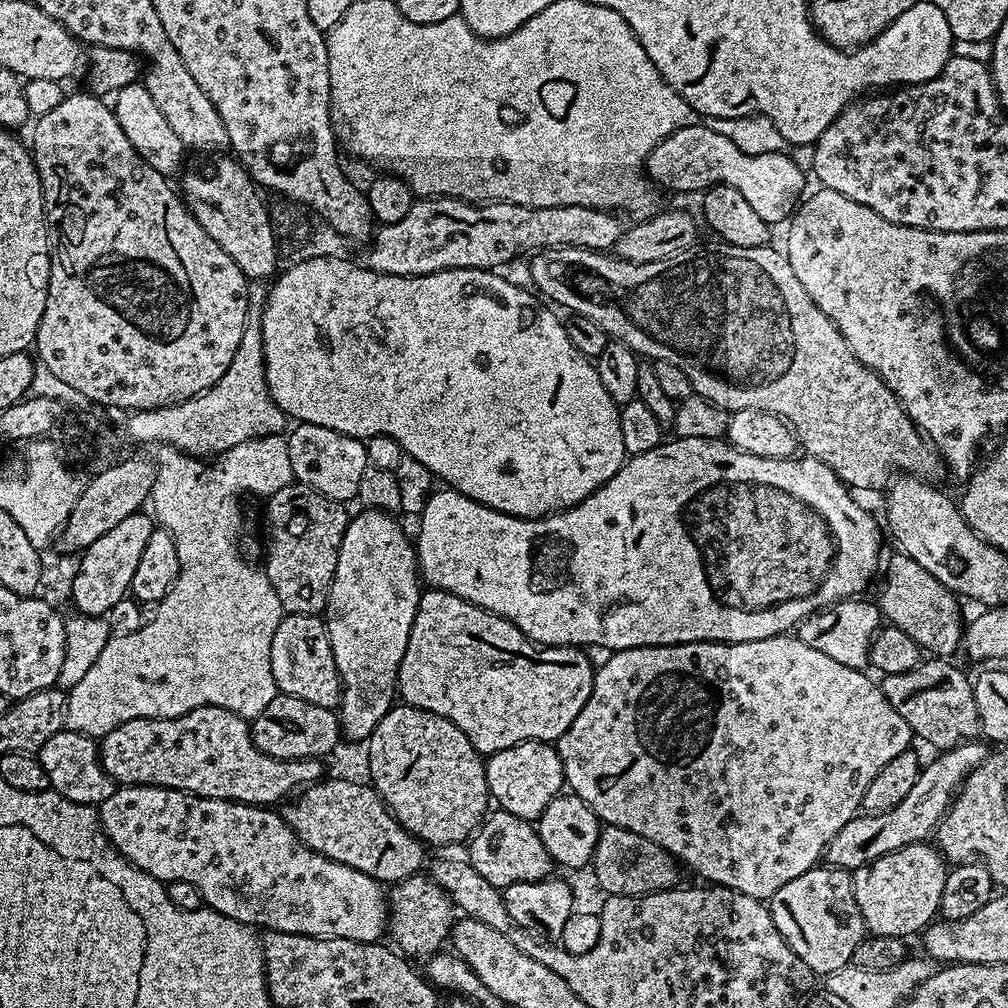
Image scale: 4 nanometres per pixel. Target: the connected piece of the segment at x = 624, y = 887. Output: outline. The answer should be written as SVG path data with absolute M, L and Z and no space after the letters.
M604 824L592 855L590 872L596 875L596 884L608 896L649 896L655 892L669 892L681 883L681 865L658 842L634 834L622 826Z

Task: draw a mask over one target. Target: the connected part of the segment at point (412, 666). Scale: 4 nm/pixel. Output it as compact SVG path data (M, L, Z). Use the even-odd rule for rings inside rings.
M429 587L420 593L420 605L410 626L410 638L406 642L406 654L402 654L396 683L403 703L454 722L454 726L470 738L477 752L491 754L527 740L559 740L570 722L578 718L578 710L586 706L593 675L587 654L579 647L546 648L534 644L506 618L440 588Z

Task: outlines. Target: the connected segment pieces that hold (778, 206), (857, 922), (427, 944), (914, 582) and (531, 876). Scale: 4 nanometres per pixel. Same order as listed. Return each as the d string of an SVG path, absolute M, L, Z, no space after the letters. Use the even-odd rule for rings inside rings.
M693 122L690 127L676 130L674 134L668 135L656 144L645 160L644 170L648 178L661 189L664 187L674 192L697 192L697 194L707 191L714 184L730 185L739 190L746 202L756 211L758 218L762 218L769 226L776 226L780 222L785 223L795 212L803 197L806 174L796 167L787 153L746 154L734 142L731 142L730 138L714 132L708 124L700 123L702 122Z
M817 866L798 874L767 901L768 910L778 926L778 934L786 938L790 950L810 966L813 974L827 978L834 970L852 963L854 950L866 935L862 910L854 898L852 872L846 868Z
M417 874L401 880L399 884L391 885L386 899L388 901L386 932L389 937L392 935L391 943L405 957L427 958L445 947L458 912L447 894L427 875Z
M895 554L888 560L888 569L884 572L884 585L880 588L878 603L881 617L891 627L902 630L914 638L921 649L930 651L940 658L951 657L951 652L961 647L962 624L960 626L960 604L953 593L948 591L934 574L922 570L918 562L909 556Z
M489 811L480 821L479 828L471 833L467 844L468 863L472 864L474 870L478 870L478 874L482 874L482 878L486 878L486 882L490 882L490 886L495 888L503 890L518 882L547 880L553 875L554 862L546 846L542 846L535 823L518 818L509 812Z

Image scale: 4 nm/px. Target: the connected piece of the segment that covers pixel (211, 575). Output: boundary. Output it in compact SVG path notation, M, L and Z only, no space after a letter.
M280 434L254 438L250 442L242 442L239 446L221 452L211 462L205 462L195 456L188 456L184 452L180 452L179 449L173 448L170 444L159 445L155 452L156 477L154 478L154 486L150 497L150 508L152 504L153 510L151 509L151 511L154 513L155 523L163 531L169 532L176 543L176 562L178 565L176 581L172 589L155 605L154 611L156 613L150 618L148 616L141 626L132 633L125 636L113 635L106 642L106 646L103 647L102 654L99 654L98 658L95 659L94 666L90 667L90 670L83 675L76 686L66 692L68 701L64 707L64 728L69 732L99 738L110 734L110 730L114 730L114 726L118 726L122 722L130 722L134 718L169 720L175 716L186 714L195 708L205 708L207 704L215 708L225 708L245 718L251 718L261 714L262 710L265 710L266 706L269 705L270 700L275 698L278 693L272 667L270 666L270 646L274 642L274 630L278 630L278 622L284 619L286 613L284 607L278 602L278 594L274 594L274 586L270 586L268 577L264 575L259 567L254 568L244 561L243 554L236 549L235 540L240 536L240 496L252 495L267 498L273 496L278 490L282 490L282 486L293 483L294 477L290 466L287 439Z

